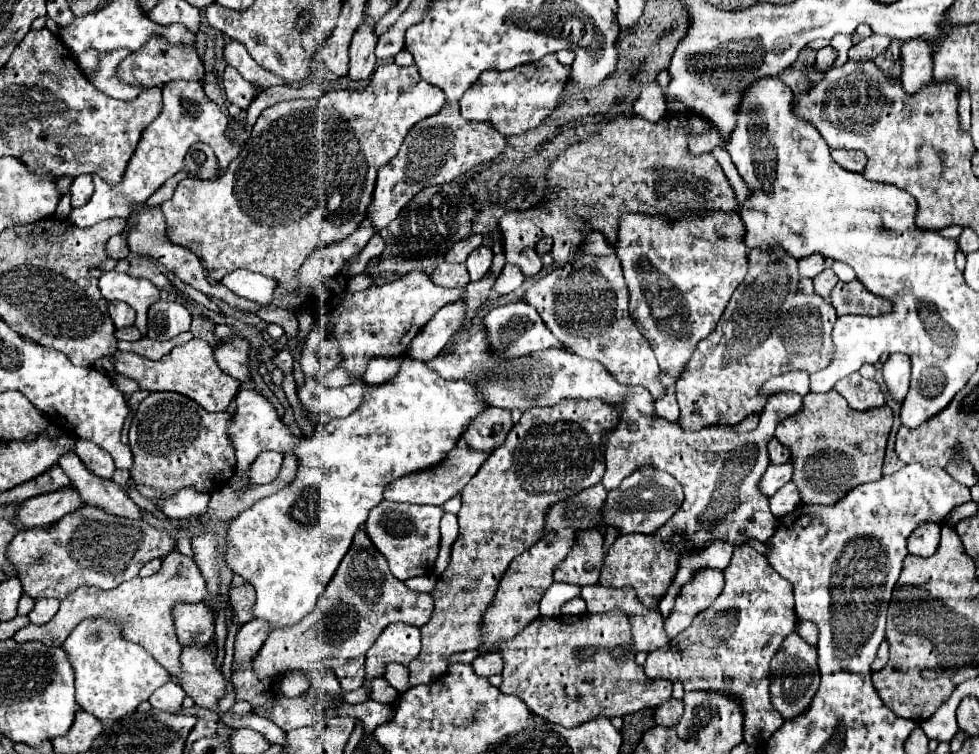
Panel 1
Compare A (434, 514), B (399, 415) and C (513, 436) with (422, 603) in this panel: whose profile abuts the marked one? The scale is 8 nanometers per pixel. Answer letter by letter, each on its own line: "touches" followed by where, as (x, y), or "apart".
A: touches (382, 554)
B: touches (325, 588)
C: touches (431, 612)

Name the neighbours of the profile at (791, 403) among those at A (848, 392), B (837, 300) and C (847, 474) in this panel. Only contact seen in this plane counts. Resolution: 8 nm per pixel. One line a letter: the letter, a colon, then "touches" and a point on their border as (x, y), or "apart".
A: apart
B: apart
C: touches (796, 413)

